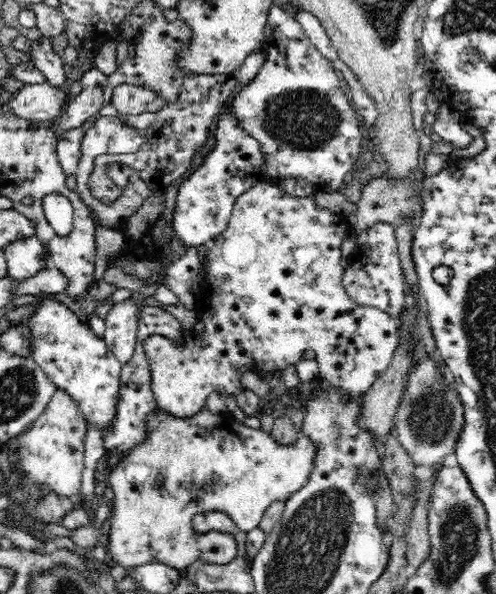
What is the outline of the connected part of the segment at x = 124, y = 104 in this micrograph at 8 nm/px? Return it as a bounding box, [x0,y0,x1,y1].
[113,85,164,115]

